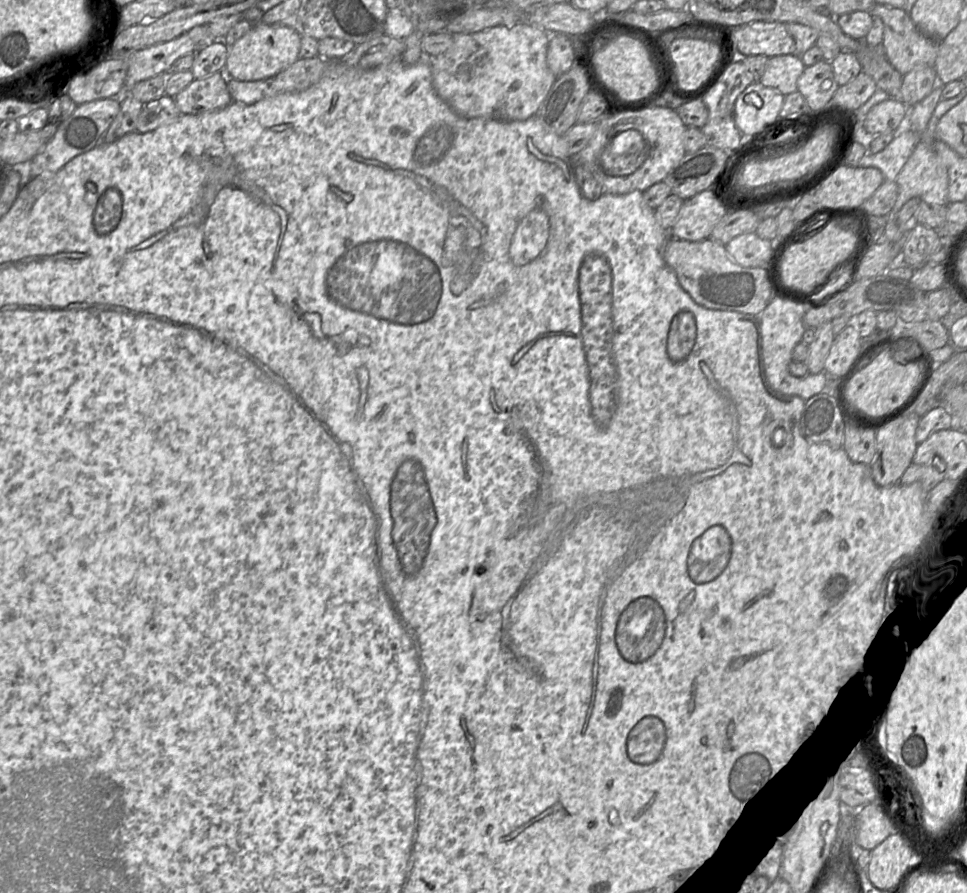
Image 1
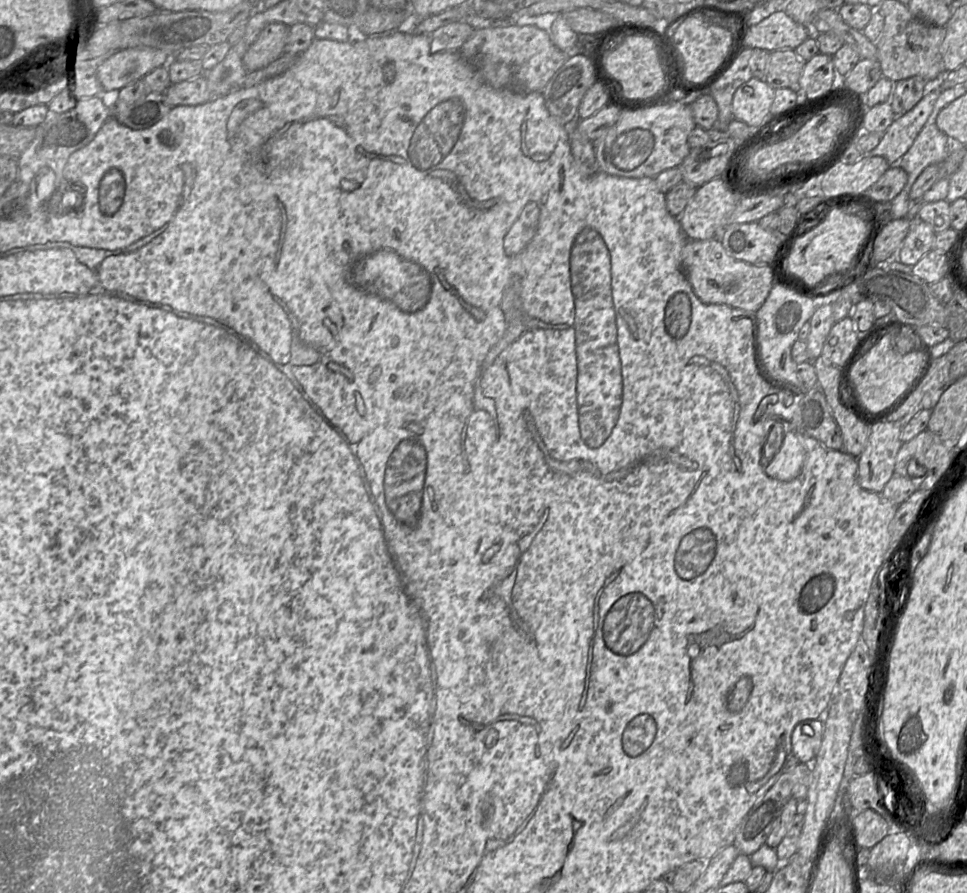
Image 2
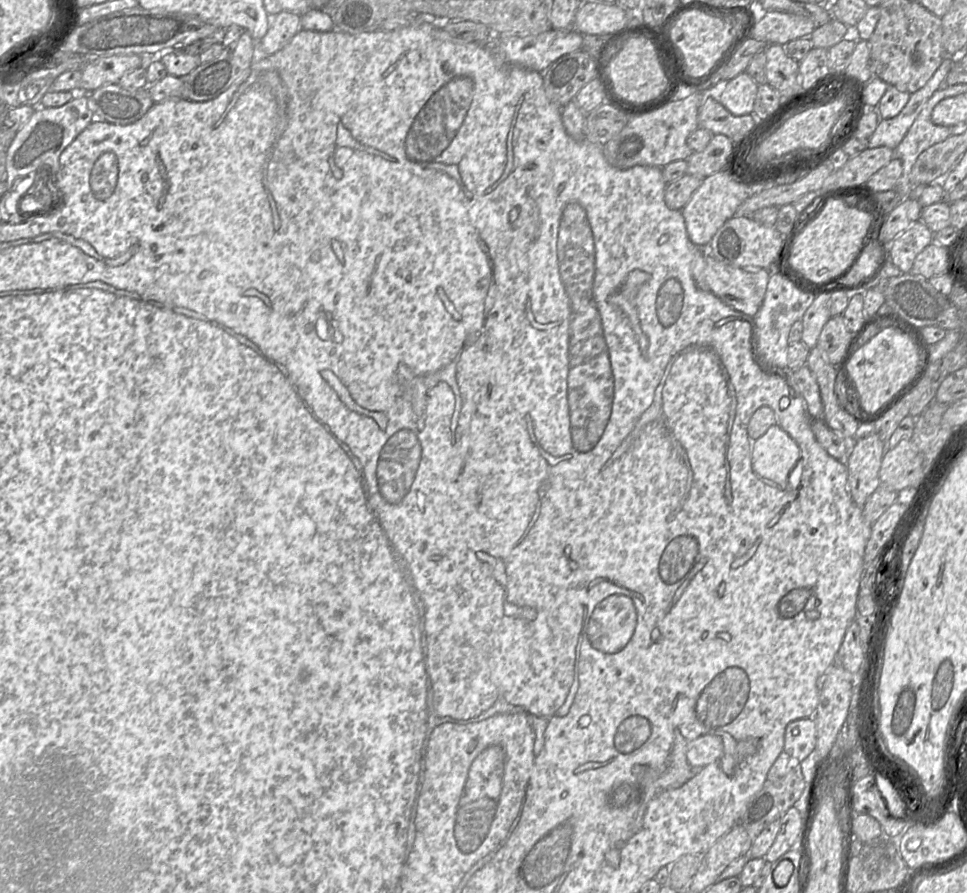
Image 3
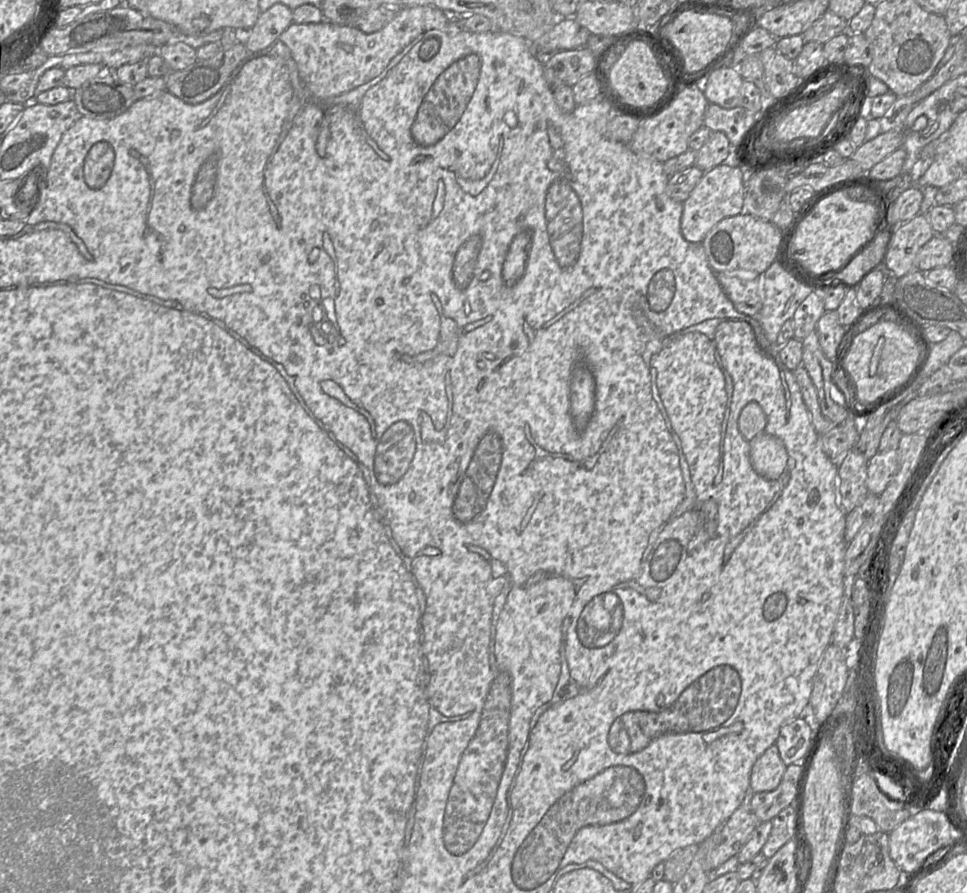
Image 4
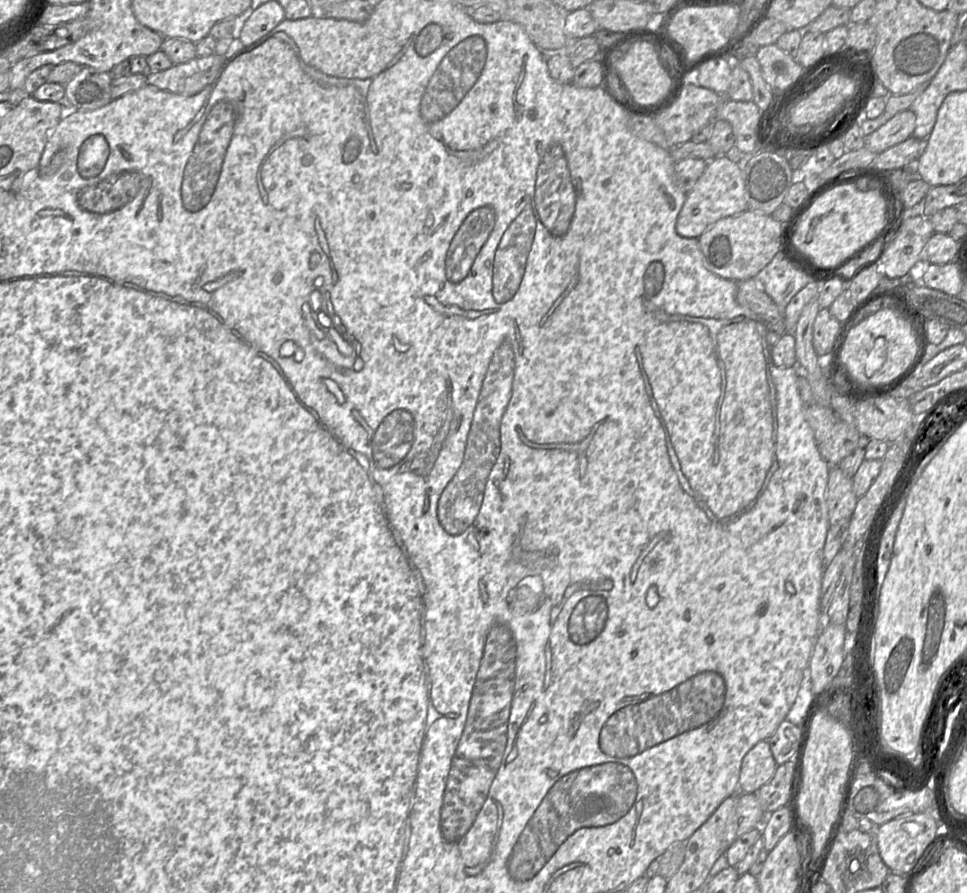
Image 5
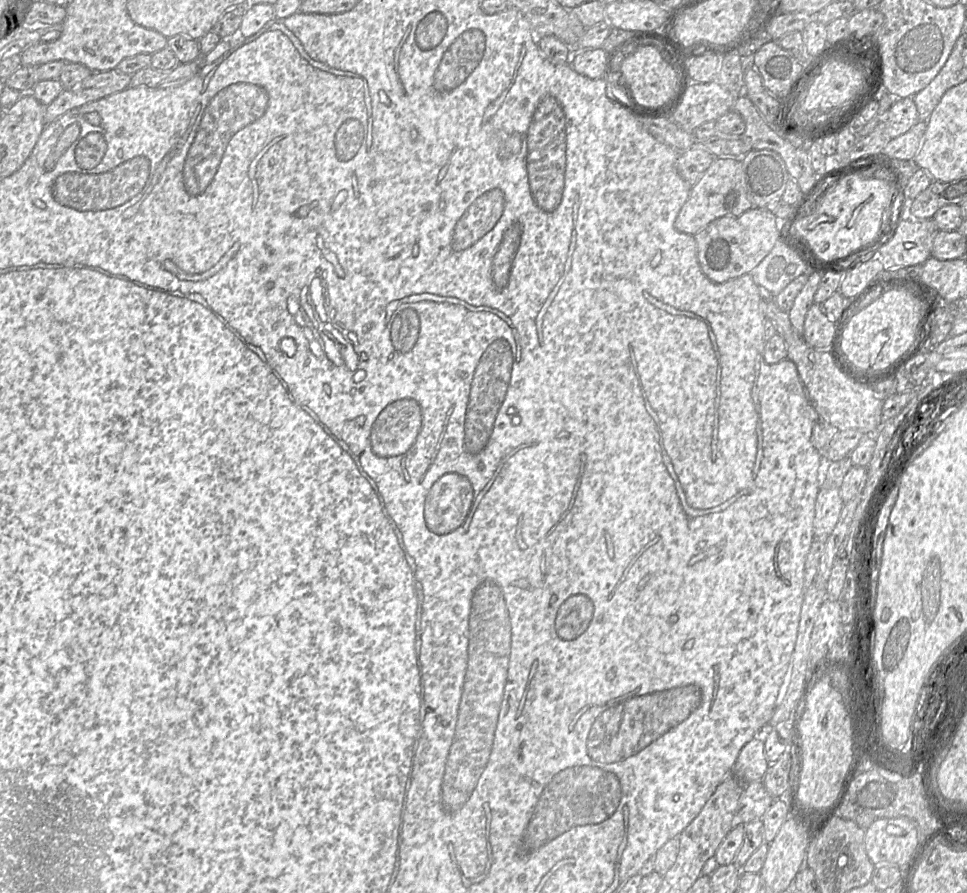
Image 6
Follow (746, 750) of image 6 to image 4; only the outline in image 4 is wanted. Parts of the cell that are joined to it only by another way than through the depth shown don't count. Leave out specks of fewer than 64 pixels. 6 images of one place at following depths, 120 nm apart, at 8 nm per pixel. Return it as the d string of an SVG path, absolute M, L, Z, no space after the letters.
M776 744L769 747L753 765L750 776L752 793L775 790L786 771L787 765L783 762Z

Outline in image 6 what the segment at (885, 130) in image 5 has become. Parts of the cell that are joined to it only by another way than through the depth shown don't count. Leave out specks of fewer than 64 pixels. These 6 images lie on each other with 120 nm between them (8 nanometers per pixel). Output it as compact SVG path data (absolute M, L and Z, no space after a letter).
M913 97L895 99L885 113L885 128L890 139L908 132L919 122L919 115Z

